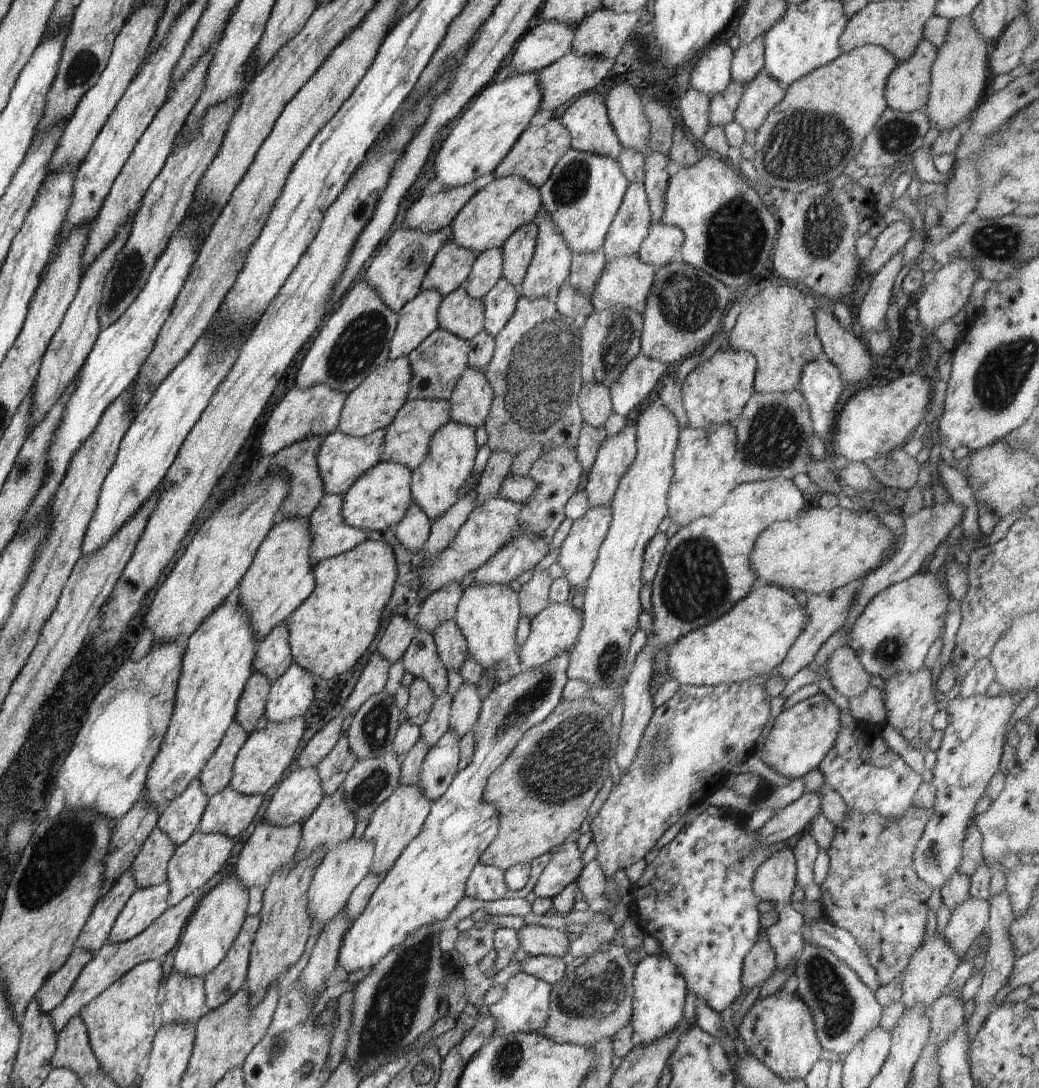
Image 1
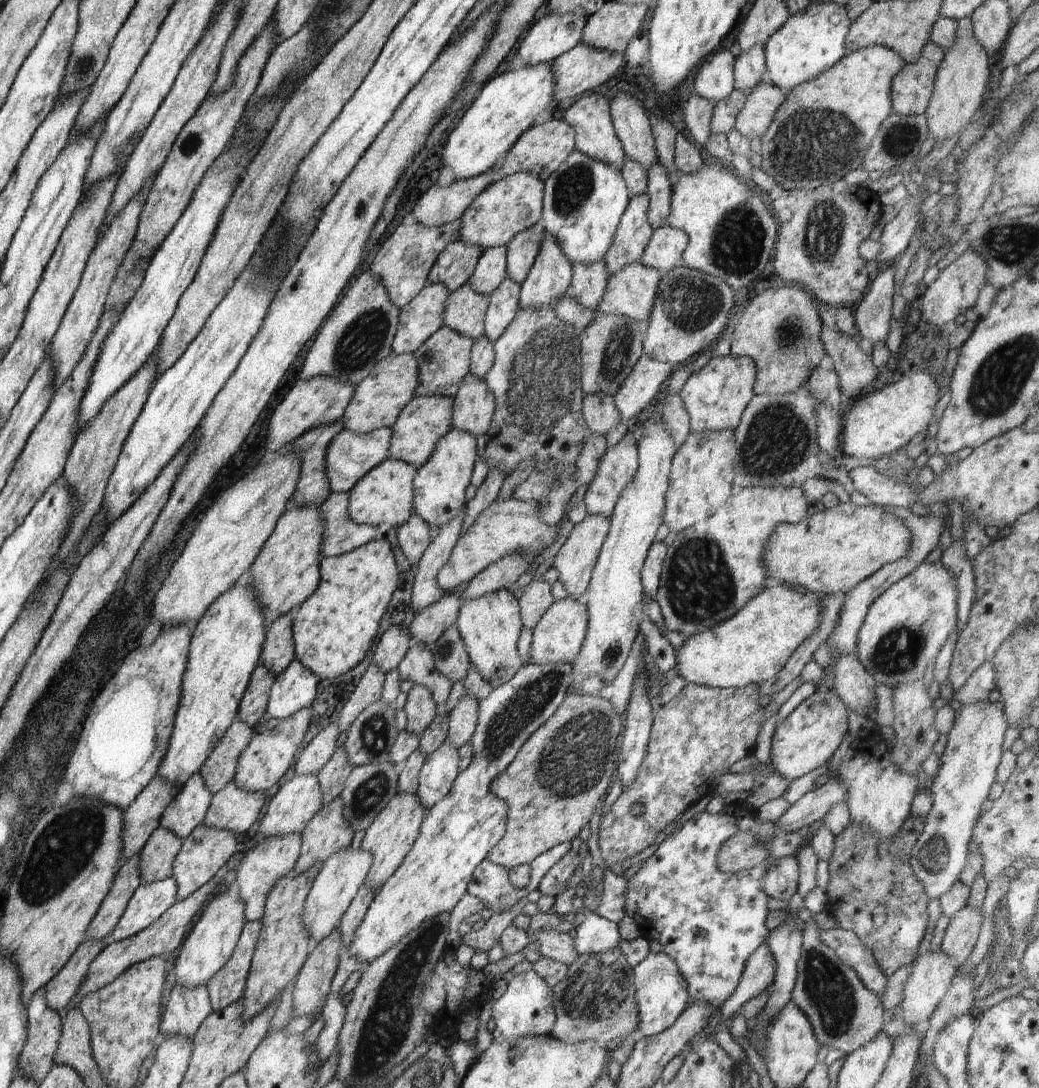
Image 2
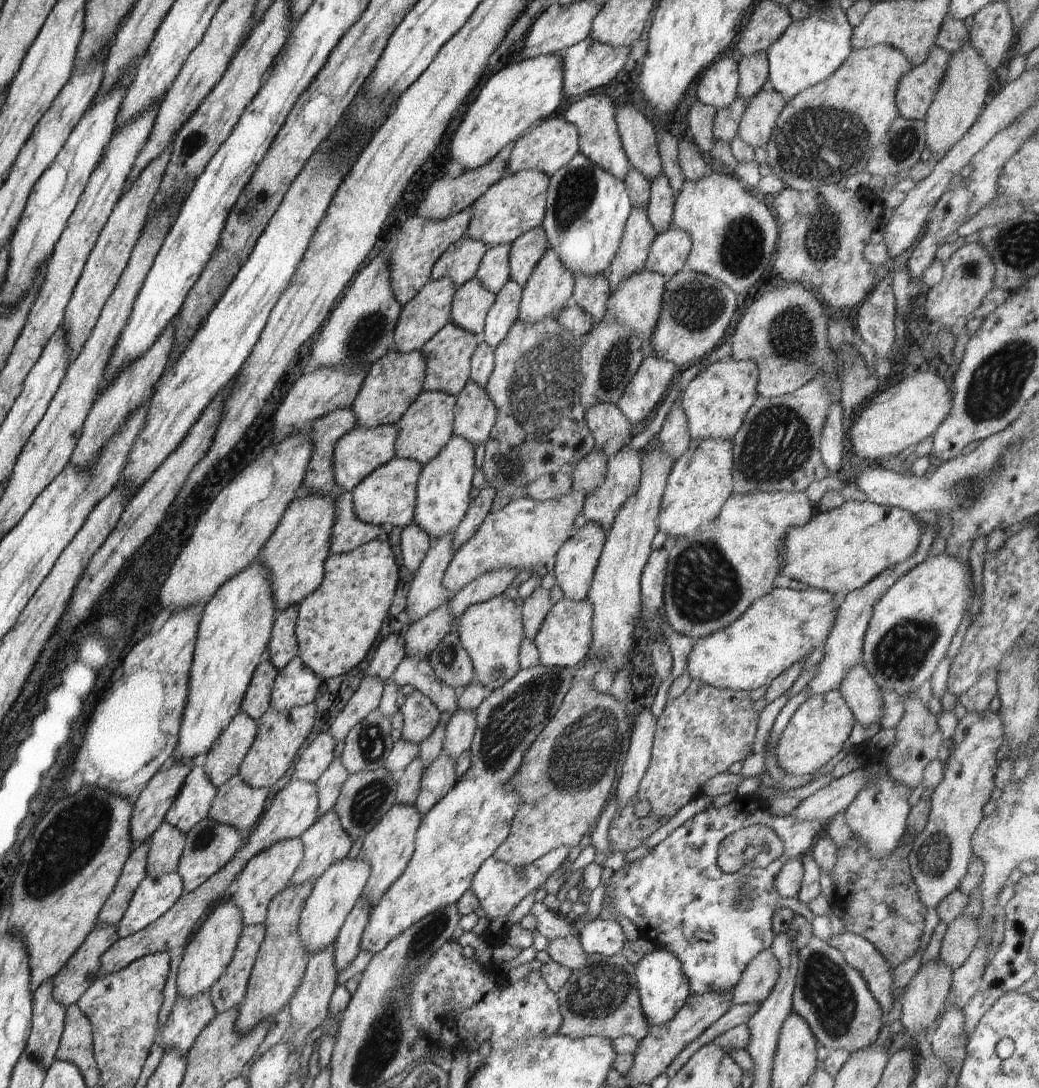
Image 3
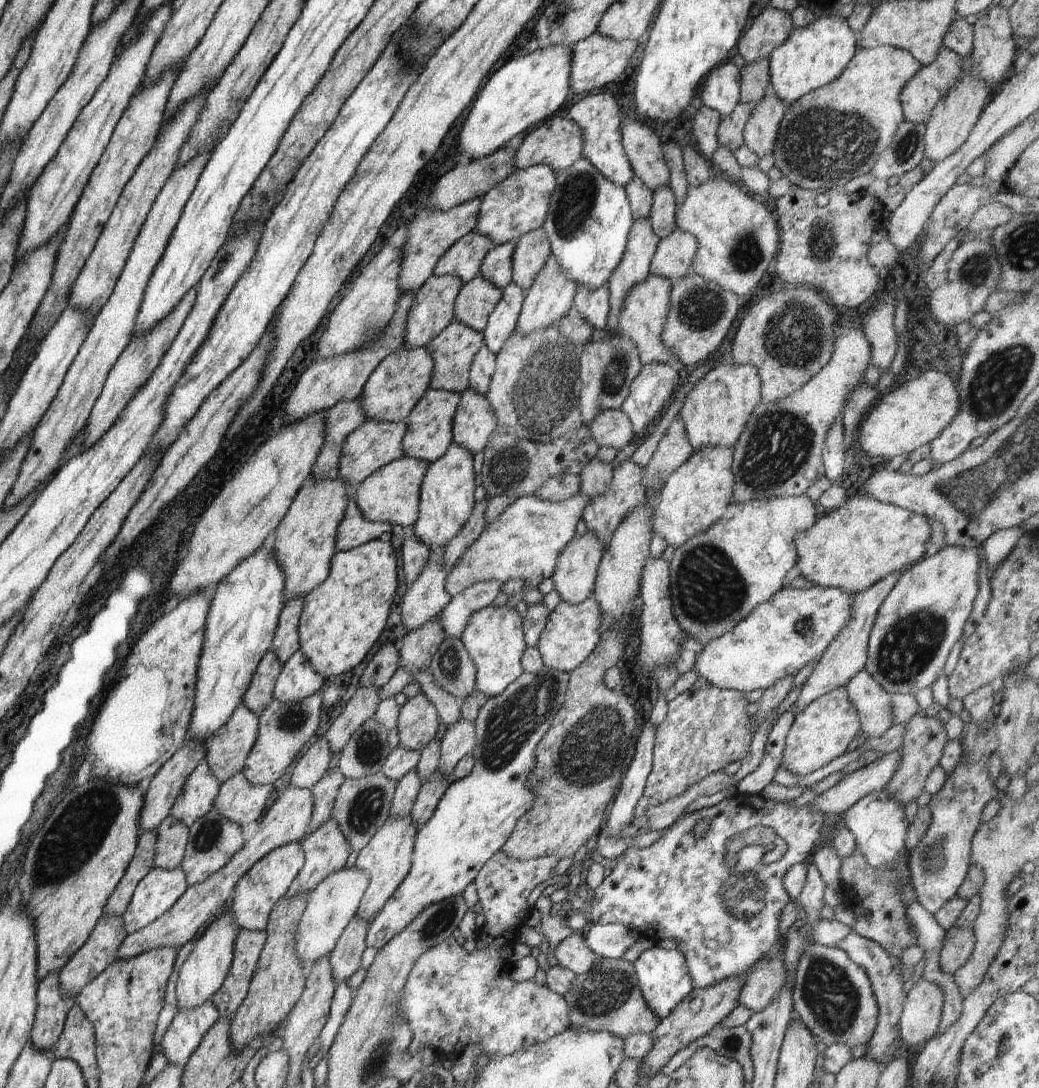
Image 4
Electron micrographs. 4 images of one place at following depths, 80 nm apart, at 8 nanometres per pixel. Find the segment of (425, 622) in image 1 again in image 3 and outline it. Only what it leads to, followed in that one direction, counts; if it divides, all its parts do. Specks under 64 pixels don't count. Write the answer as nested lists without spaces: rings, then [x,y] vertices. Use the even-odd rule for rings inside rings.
[[[448,602],[414,621],[404,635],[407,655],[429,656],[438,643],[453,631],[454,622]]]

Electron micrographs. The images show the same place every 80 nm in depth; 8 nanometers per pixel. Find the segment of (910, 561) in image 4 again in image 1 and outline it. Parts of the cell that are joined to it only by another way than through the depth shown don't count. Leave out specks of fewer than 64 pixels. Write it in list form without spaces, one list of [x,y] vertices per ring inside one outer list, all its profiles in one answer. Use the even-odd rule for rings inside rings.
[[[822,507],[808,508],[802,516],[789,521],[776,521],[767,526],[754,541],[754,548],[750,552],[749,560],[751,569],[758,578],[770,585],[776,585],[781,589],[802,590],[808,596],[830,592],[846,586],[856,579],[862,580],[870,571],[874,571],[881,564],[889,552],[894,551],[891,546],[893,542],[900,540],[876,519],[874,512],[851,511],[842,507],[823,509]]]

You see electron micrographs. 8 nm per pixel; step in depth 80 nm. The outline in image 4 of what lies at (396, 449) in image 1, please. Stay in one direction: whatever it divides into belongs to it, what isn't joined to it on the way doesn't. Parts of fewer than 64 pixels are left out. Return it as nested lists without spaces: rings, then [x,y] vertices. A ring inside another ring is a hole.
[[[428,388],[426,390],[410,414],[403,420],[407,426],[402,439],[402,450],[406,457],[431,463],[446,454],[449,446],[453,443],[453,416],[460,401],[461,393],[444,389]]]

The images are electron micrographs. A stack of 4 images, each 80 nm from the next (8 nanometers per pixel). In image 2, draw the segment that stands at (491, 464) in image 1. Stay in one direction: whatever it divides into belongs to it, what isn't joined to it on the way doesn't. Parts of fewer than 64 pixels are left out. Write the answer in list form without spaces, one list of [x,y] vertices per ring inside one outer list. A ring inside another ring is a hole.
[[[490,469],[483,483],[477,488],[476,495],[465,504],[466,514],[463,520],[463,532],[475,521],[475,518],[498,499],[505,479],[502,469]]]

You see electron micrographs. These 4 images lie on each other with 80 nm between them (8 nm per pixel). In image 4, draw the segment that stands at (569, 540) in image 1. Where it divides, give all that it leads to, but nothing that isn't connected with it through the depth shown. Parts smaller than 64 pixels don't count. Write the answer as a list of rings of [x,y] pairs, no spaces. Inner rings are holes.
[[[590,529],[562,549],[552,576],[562,601],[577,605],[593,596],[603,551],[603,542]]]

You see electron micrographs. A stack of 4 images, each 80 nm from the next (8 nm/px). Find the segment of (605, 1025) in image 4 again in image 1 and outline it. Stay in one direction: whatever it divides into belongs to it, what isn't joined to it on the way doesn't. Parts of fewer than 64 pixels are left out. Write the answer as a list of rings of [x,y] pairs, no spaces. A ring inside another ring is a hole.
[[[613,942],[604,943],[602,948],[593,953],[568,959],[563,977],[557,983],[551,984],[549,1017],[546,1024],[538,1031],[542,1036],[557,1043],[593,1046],[602,1037],[613,1037],[622,1027],[630,1024],[633,1013],[633,974],[635,965],[630,963],[624,947]]]

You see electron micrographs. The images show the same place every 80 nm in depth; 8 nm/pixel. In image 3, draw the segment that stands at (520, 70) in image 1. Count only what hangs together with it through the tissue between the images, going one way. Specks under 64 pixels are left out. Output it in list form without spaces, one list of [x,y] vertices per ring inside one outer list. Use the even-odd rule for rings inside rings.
[[[576,1],[567,7],[560,6],[558,3],[551,4],[529,29],[524,42],[526,48],[522,50],[524,56],[533,59],[540,55],[556,55],[562,49],[570,48],[588,39],[590,27],[594,24],[595,16],[601,8],[592,1]]]

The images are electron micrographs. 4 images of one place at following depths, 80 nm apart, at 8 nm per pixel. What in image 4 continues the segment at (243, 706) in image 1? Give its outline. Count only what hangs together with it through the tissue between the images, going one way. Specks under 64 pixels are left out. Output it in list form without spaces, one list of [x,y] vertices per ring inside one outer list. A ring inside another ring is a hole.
[[[270,650],[262,657],[243,696],[243,705],[258,716],[273,699],[273,690],[283,667],[273,652]]]

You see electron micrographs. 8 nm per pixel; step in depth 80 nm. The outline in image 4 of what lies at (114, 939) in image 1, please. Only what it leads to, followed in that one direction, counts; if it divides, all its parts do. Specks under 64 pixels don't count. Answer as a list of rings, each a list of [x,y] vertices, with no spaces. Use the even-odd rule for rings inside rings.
[[[180,867],[169,871],[150,869],[150,872],[136,886],[130,904],[121,916],[124,930],[128,935],[142,930],[170,910],[170,907],[186,892],[188,887],[185,872]]]

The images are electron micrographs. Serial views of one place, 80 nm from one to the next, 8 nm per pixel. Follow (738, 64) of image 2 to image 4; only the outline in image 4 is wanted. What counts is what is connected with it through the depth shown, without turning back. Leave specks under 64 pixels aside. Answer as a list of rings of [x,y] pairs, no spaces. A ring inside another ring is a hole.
[[[758,59],[751,63],[744,63],[740,69],[741,89],[739,100],[743,103],[756,104],[764,97],[768,82],[770,82],[770,69],[768,59]]]

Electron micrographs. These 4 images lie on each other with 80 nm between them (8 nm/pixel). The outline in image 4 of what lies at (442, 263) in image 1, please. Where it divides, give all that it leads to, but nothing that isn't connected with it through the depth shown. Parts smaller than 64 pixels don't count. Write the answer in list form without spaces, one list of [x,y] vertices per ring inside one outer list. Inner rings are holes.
[[[471,231],[456,241],[436,263],[433,274],[438,276],[454,275],[463,283],[470,282],[479,275],[482,261],[494,247],[490,238]]]

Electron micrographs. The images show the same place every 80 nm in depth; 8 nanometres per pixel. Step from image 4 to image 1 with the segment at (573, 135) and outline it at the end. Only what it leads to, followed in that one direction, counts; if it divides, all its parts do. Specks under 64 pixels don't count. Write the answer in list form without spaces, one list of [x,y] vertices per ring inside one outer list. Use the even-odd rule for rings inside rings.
[[[552,118],[543,126],[530,124],[518,137],[502,162],[499,162],[493,170],[493,175],[496,179],[517,176],[539,189],[550,178],[550,173],[558,159],[571,147],[570,139],[570,131],[564,128],[558,119]]]

